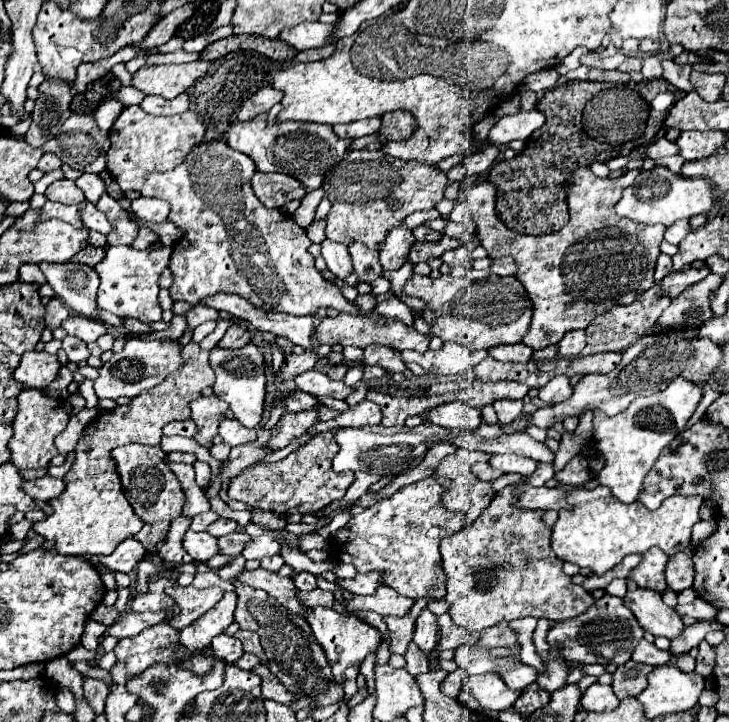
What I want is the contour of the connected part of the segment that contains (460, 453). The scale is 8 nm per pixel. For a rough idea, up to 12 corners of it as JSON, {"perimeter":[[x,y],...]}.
{"perimeter":[[458,448],[436,474],[448,476],[442,504],[470,525],[496,496],[472,474],[492,454]]}

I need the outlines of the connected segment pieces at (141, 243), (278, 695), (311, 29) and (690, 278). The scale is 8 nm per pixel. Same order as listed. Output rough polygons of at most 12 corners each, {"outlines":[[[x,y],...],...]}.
{"outlines":[[[140,228],[132,248],[144,250],[158,240],[148,228]],[[258,664],[252,672],[262,680],[262,698],[290,704],[282,682]],[[304,22],[278,38],[296,50],[328,44],[334,24]],[[706,264],[668,274],[664,294],[674,298],[710,274]]]}

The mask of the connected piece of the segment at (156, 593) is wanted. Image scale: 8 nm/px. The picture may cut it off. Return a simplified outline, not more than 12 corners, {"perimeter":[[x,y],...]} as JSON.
{"perimeter":[[170,578],[150,582],[148,594],[132,600],[134,612],[158,612],[174,606],[164,592],[166,586],[178,586]]}

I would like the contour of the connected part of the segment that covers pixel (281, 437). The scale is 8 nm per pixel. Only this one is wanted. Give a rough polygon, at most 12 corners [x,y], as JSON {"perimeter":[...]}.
{"perimeter":[[316,410],[282,414],[266,442],[280,450],[318,422]]}

